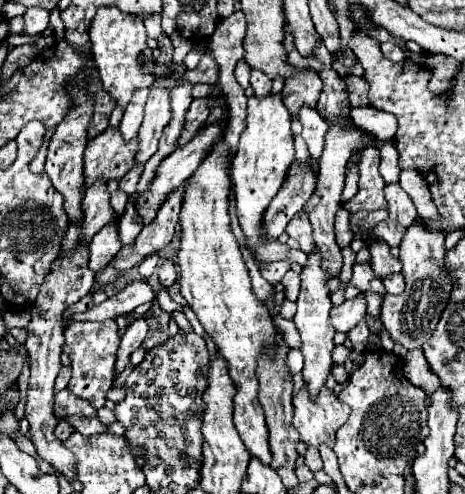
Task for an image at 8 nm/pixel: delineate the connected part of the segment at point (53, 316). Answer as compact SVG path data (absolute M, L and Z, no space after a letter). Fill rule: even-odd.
M74 250L64 256L60 256L54 264L52 270L48 272L44 284L40 286L40 294L34 302L34 310L38 314L32 314L32 322L28 324L28 340L24 342L28 356L30 356L30 384L28 384L28 402L26 402L26 412L24 416L30 422L30 434L32 442L38 450L38 454L50 462L58 472L64 476L74 478L74 454L64 448L60 440L54 438L54 428L56 428L56 418L54 418L54 380L60 372L60 352L64 344L64 324L60 322L64 308L70 304L78 302L82 296L90 292L94 284L94 272L88 270L88 250Z

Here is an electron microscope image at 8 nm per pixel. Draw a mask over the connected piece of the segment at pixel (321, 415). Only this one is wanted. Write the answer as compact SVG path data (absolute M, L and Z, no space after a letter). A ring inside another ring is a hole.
M302 388L294 398L294 428L300 434L300 440L308 446L334 446L336 430L346 422L350 416L350 406L338 400L332 390L322 388L316 402L310 400L306 388Z

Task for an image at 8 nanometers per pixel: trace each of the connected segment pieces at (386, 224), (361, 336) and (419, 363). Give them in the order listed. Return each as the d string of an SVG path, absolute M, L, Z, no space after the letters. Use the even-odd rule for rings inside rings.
M398 182L386 184L386 202L388 202L388 218L374 228L374 236L382 238L388 246L398 246L406 228L418 218L412 198L400 188Z
M360 320L350 332L348 332L348 338L352 342L352 348L358 350L358 352L364 352L366 350L366 344L368 344L368 326L366 326L366 320Z
M412 350L406 354L404 358L404 374L406 378L410 378L414 384L422 386L426 390L426 404L430 402L430 394L440 386L440 378L432 372L424 350Z

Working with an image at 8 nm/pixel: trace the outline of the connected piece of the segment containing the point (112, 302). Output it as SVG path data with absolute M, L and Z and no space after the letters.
M134 280L124 290L120 290L116 296L108 298L100 306L94 306L82 314L74 314L72 320L106 320L116 318L126 312L132 312L136 306L152 302L154 290L146 280Z

